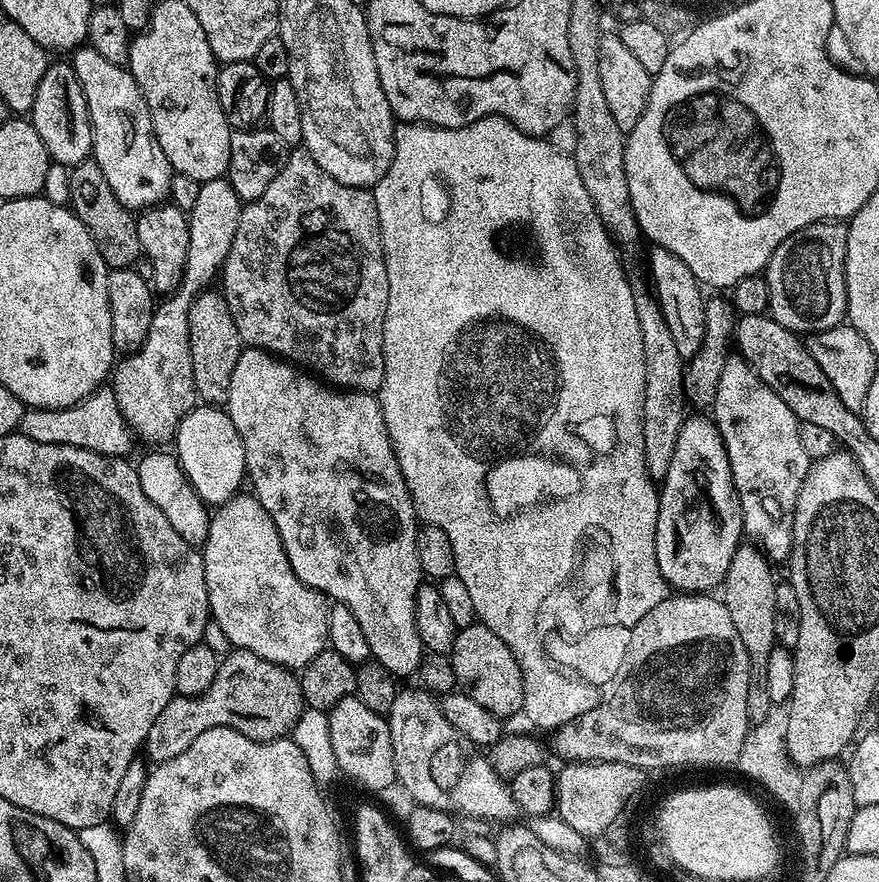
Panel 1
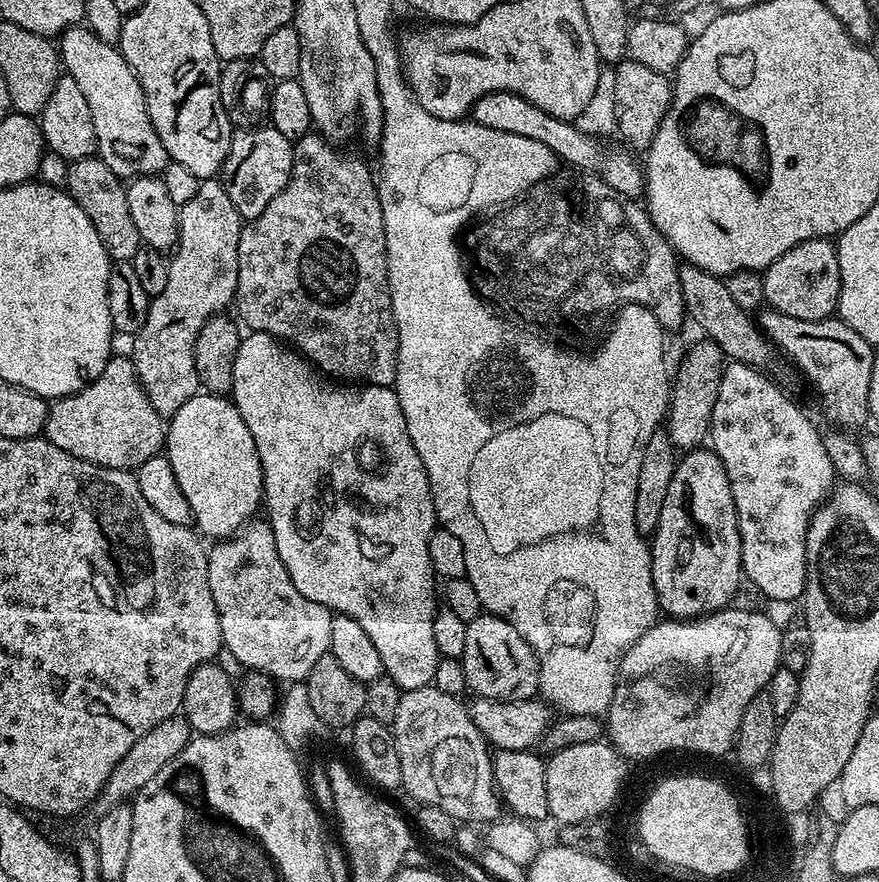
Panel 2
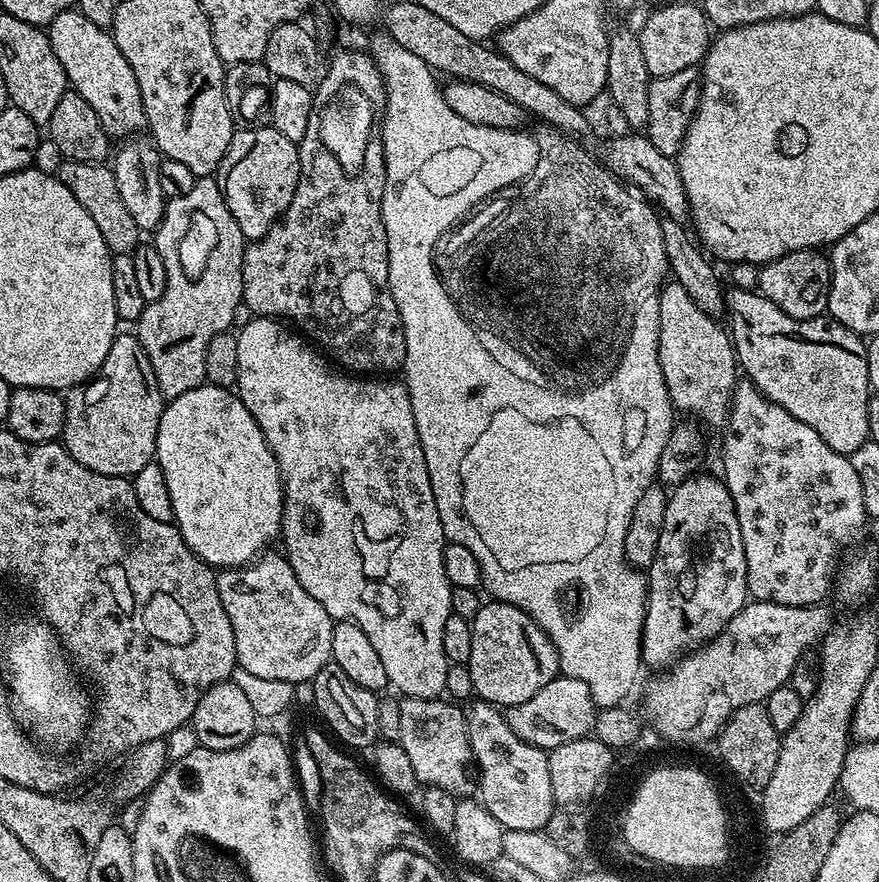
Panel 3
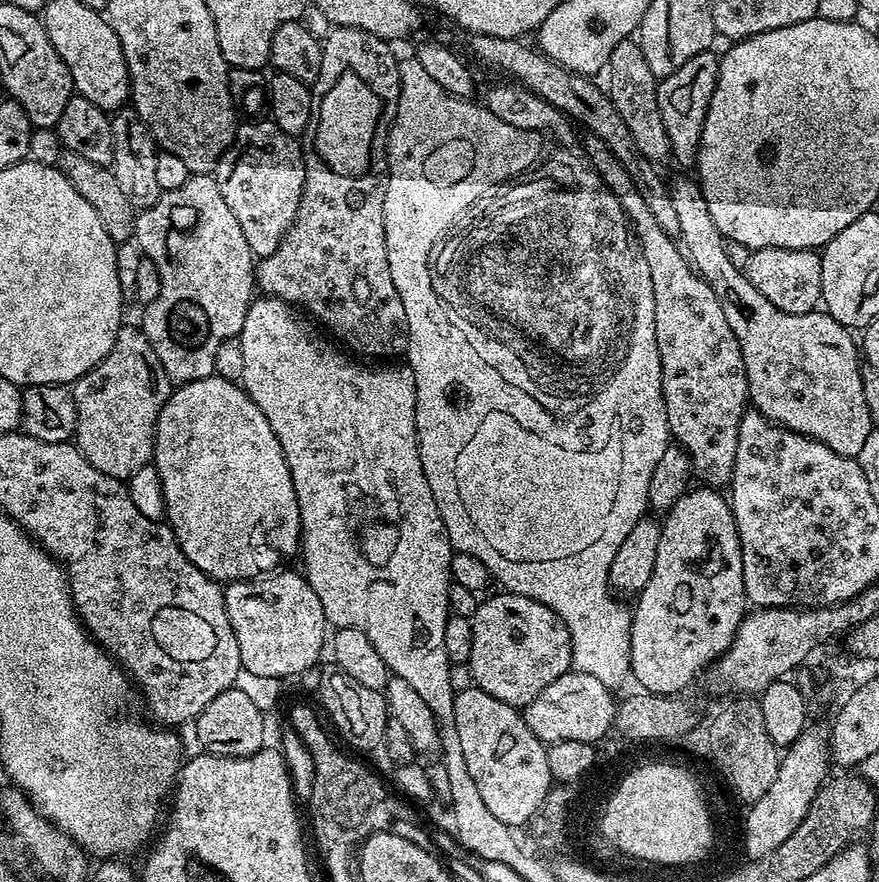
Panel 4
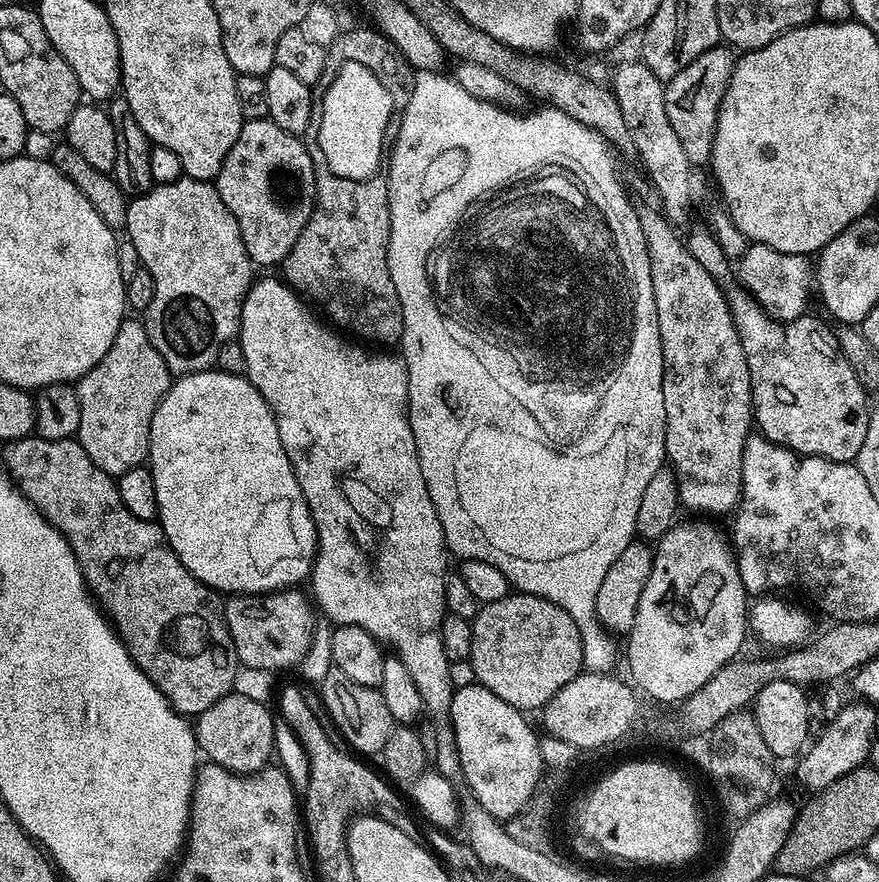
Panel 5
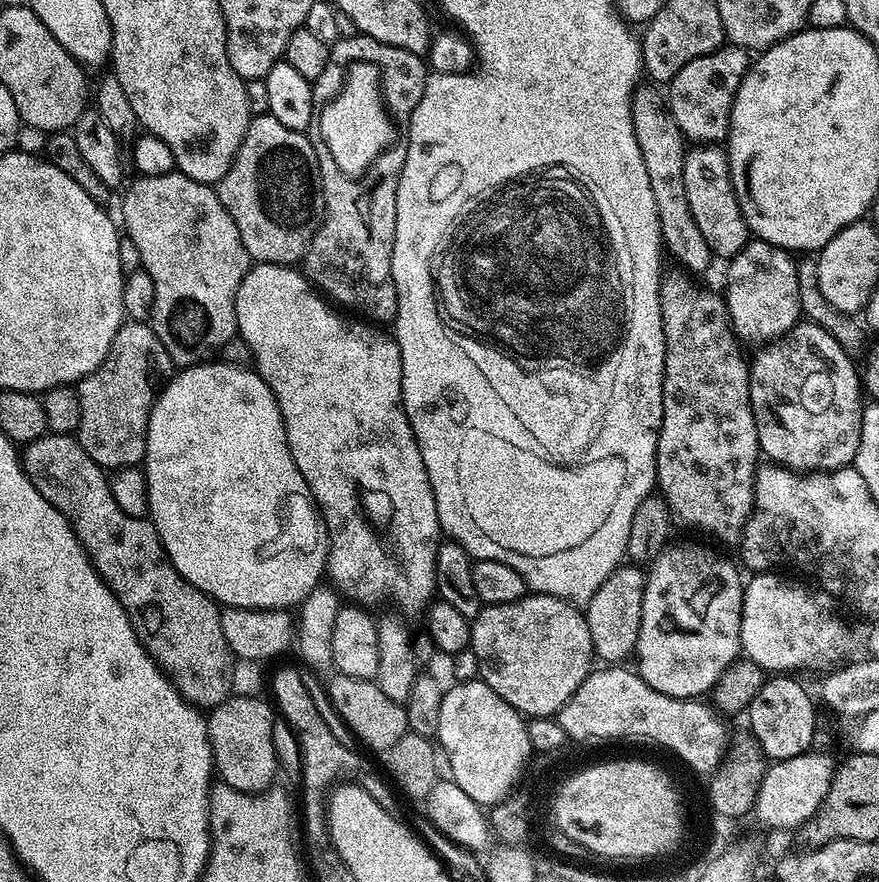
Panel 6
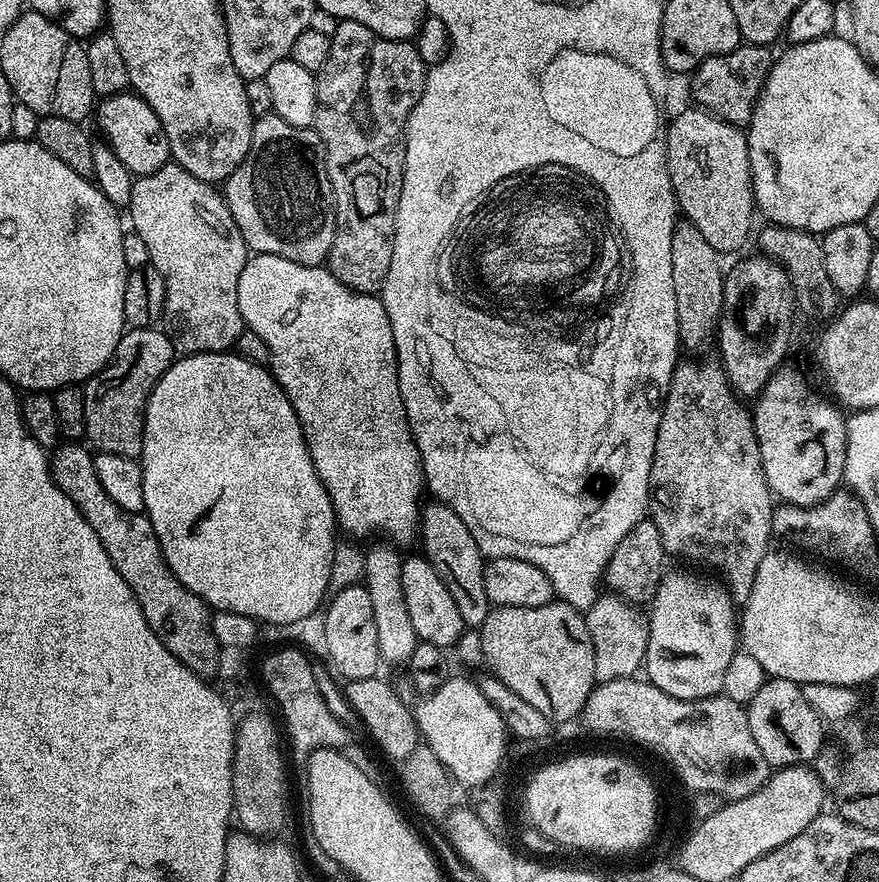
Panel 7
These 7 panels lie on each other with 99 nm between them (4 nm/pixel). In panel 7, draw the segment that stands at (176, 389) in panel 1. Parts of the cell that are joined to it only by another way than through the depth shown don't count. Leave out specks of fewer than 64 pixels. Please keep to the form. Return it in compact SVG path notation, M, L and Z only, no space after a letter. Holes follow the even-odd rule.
M169 162L161 166L158 170L154 170L154 174L137 176L133 179L130 202L126 209L126 216L127 215L132 219L132 224L130 224L131 231L136 232L138 238L142 238L142 242L146 242L146 250L150 250L149 264L158 270L158 274L164 276L166 302L164 303L162 324L167 331L169 340L172 342L173 349L175 349L177 353L186 356L192 356L195 352L229 351L229 349L235 345L238 334L244 331L246 327L242 314L238 310L238 278L242 278L242 270L248 261L250 249L248 243L242 238L242 234L238 230L238 226L226 206L223 195L221 195L213 185L207 184L205 180L194 178L194 174L190 174L181 164Z

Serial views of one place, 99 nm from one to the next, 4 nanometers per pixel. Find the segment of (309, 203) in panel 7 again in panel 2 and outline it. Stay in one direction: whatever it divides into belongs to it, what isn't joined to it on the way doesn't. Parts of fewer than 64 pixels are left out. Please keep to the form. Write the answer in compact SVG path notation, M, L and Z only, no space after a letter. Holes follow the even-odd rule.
M244 126L233 131L230 150L218 176L226 194L230 194L230 202L234 202L234 210L238 210L241 221L258 218L258 214L262 214L262 210L266 210L266 206L282 194L292 173L292 146L293 141L270 126Z

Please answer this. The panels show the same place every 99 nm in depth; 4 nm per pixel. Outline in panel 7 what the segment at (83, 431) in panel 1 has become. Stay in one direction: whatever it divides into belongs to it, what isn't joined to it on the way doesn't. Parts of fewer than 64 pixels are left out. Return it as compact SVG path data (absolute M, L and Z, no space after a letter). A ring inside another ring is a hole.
M156 326L125 331L103 370L95 372L83 385L86 402L84 436L96 452L139 457L144 441L144 408L148 404L148 395L152 393L152 385L166 374L173 359L174 349L167 331Z

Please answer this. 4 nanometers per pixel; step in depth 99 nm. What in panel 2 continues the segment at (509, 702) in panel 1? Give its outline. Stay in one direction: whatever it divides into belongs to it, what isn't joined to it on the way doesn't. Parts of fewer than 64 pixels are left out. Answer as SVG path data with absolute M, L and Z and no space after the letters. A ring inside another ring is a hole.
M482 614L466 624L466 650L460 659L466 670L466 682L469 689L476 696L485 696L491 700L505 700L514 702L515 700L530 700L539 693L540 690L540 663L526 638L514 630L514 626L509 620L503 620L497 616Z

